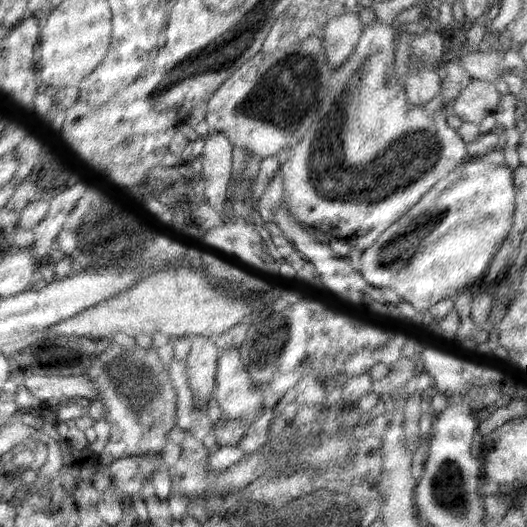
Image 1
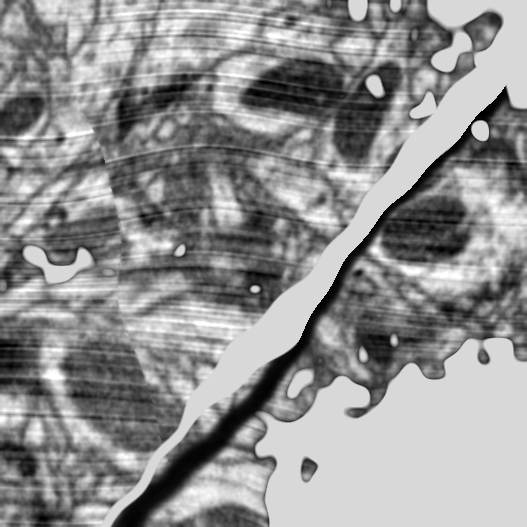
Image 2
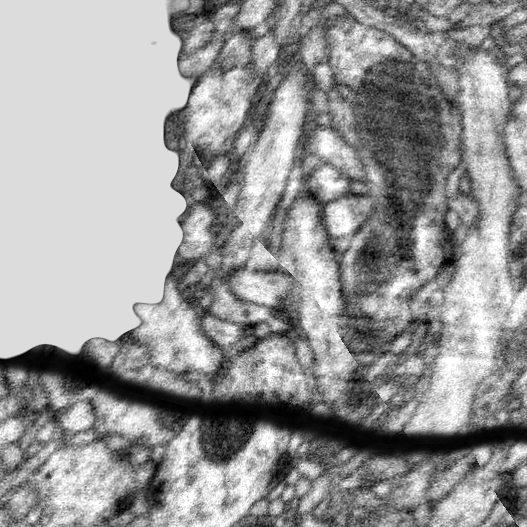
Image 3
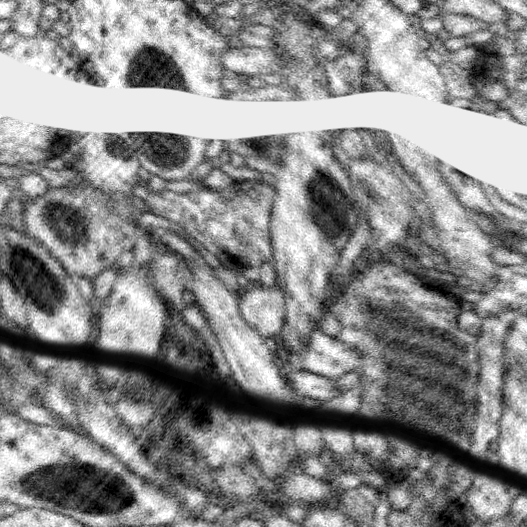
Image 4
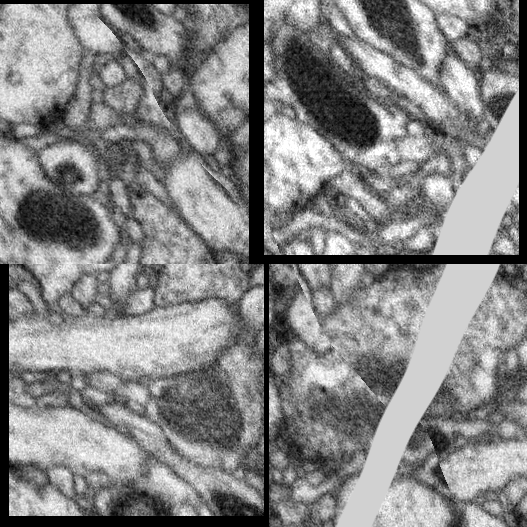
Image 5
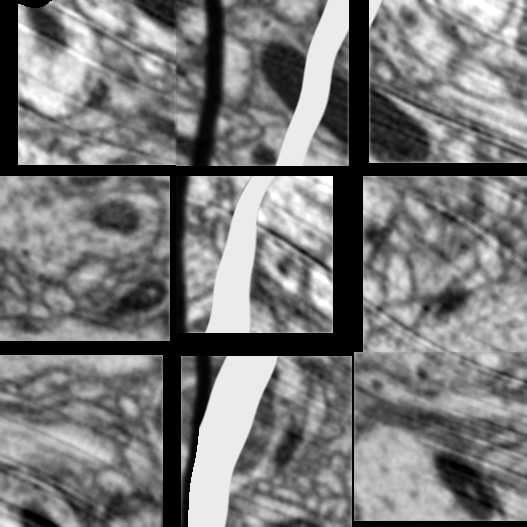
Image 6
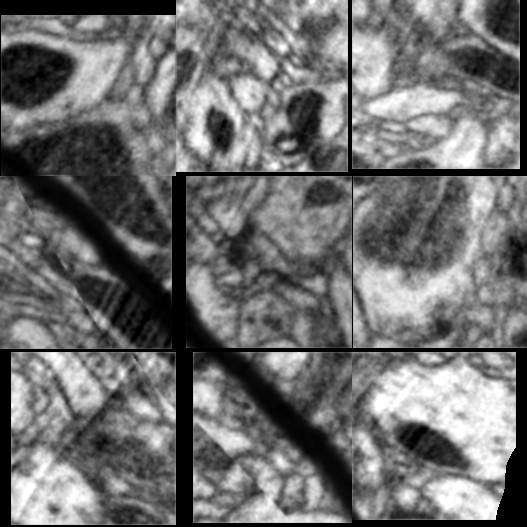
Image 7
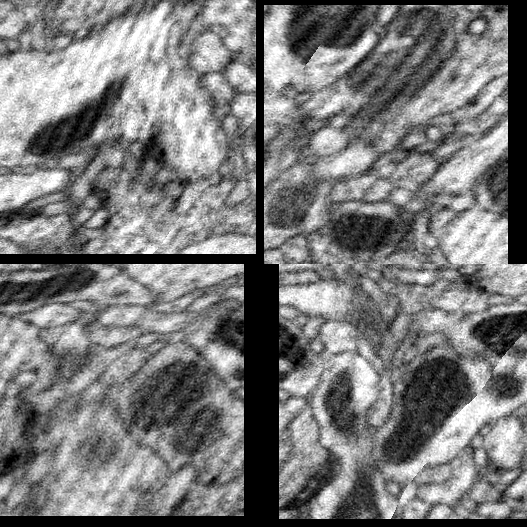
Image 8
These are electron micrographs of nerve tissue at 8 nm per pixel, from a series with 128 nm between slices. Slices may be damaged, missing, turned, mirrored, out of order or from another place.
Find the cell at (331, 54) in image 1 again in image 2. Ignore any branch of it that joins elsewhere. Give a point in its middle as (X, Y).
(354, 50)

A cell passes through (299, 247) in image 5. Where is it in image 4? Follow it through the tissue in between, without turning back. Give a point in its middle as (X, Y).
(309, 384)

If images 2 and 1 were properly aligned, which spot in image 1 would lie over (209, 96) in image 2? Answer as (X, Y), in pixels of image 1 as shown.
(212, 113)

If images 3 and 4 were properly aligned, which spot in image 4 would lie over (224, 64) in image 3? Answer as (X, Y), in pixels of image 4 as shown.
(276, 451)

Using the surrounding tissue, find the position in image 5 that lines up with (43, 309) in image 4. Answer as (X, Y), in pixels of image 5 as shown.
(169, 30)

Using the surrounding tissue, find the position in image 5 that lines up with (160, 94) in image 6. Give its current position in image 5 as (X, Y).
(117, 104)

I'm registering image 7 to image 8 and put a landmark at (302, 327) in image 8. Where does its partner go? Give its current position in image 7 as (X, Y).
(266, 92)

